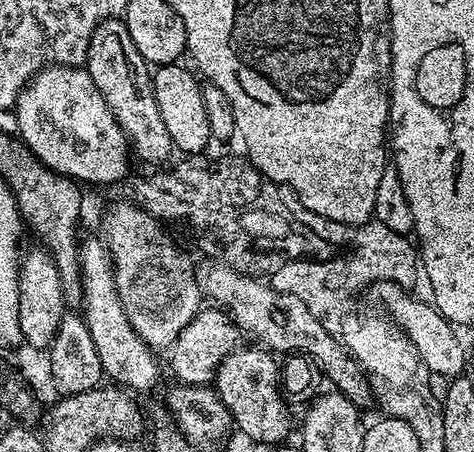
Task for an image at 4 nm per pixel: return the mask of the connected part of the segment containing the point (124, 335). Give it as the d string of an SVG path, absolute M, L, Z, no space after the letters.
M84 238L82 240L79 248L79 264L81 265L81 279L83 281L81 316L89 325L89 333L93 333L93 345L97 345L97 353L101 357L104 376L112 384L132 393L153 390L159 383L159 363L155 360L156 352L137 335L133 325L129 323L129 317L125 317L125 309L121 305L121 297L115 284L115 268L111 261L111 254L107 252L107 244L103 242L102 238Z

